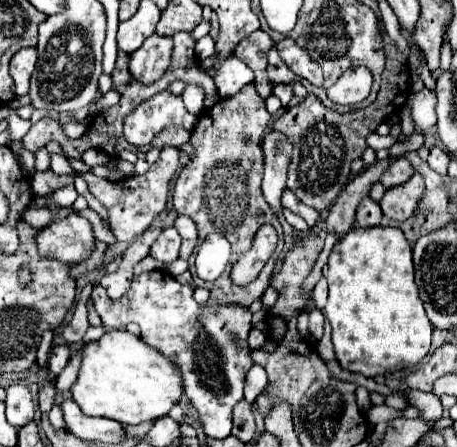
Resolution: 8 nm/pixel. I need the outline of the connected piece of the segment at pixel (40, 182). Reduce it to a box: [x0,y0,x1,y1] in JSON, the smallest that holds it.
[31,171,73,195]

